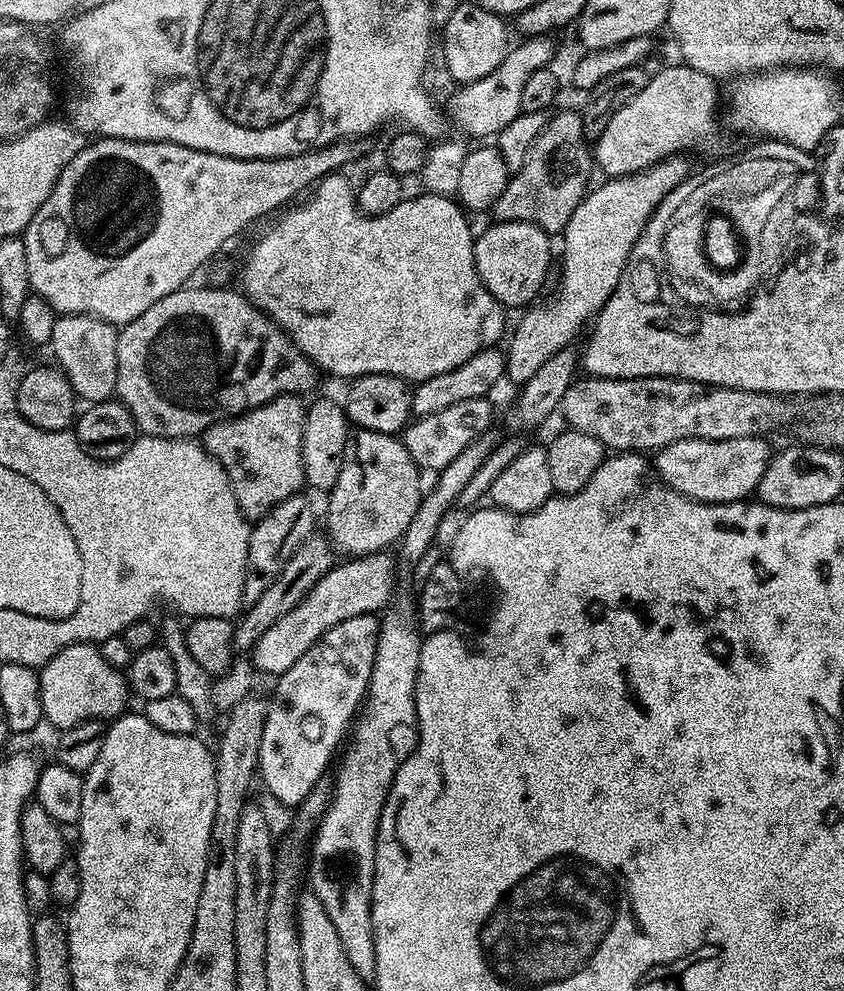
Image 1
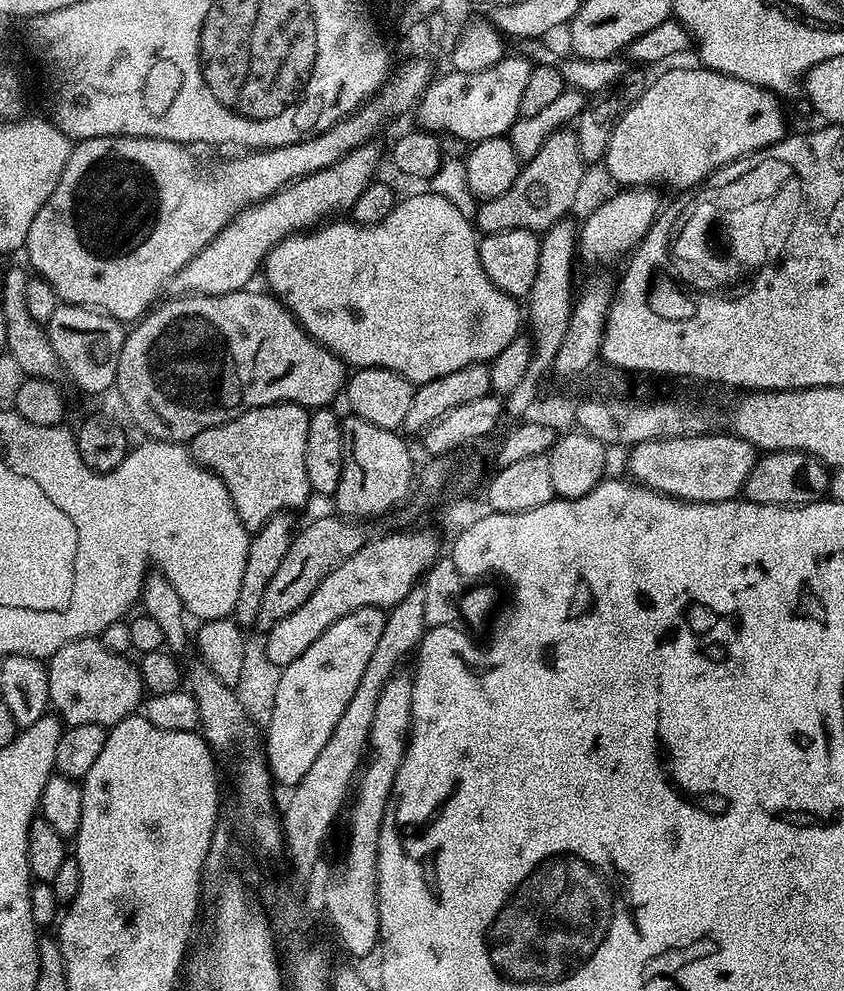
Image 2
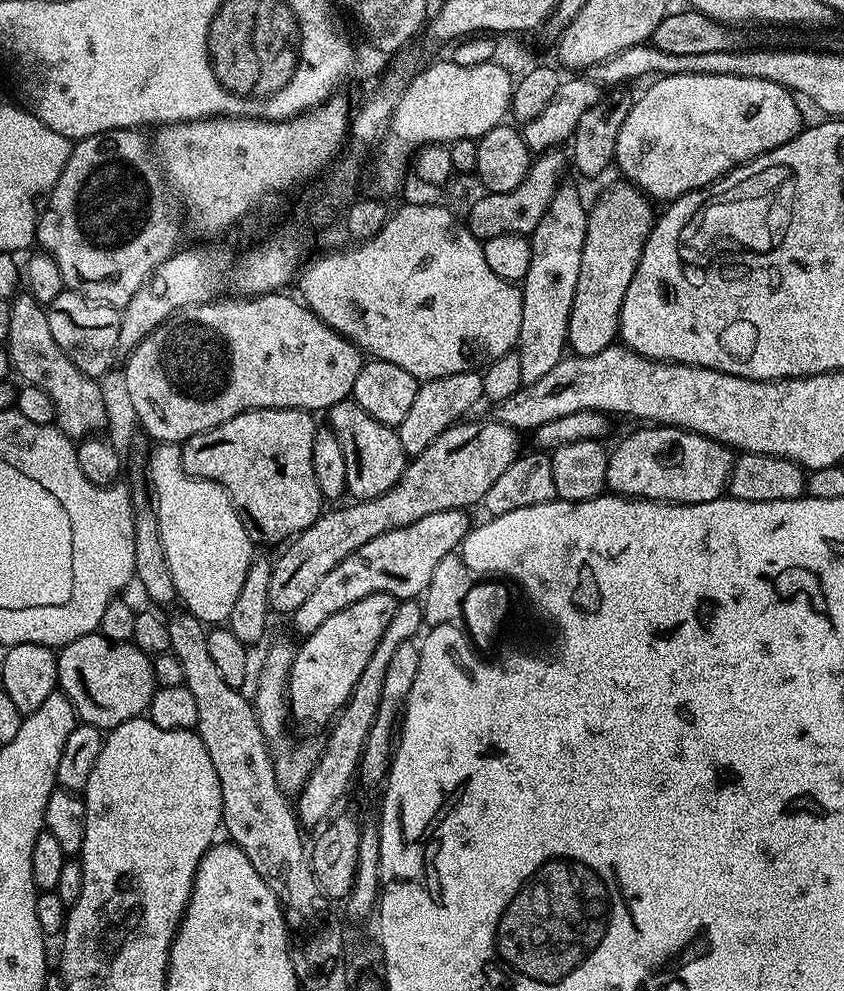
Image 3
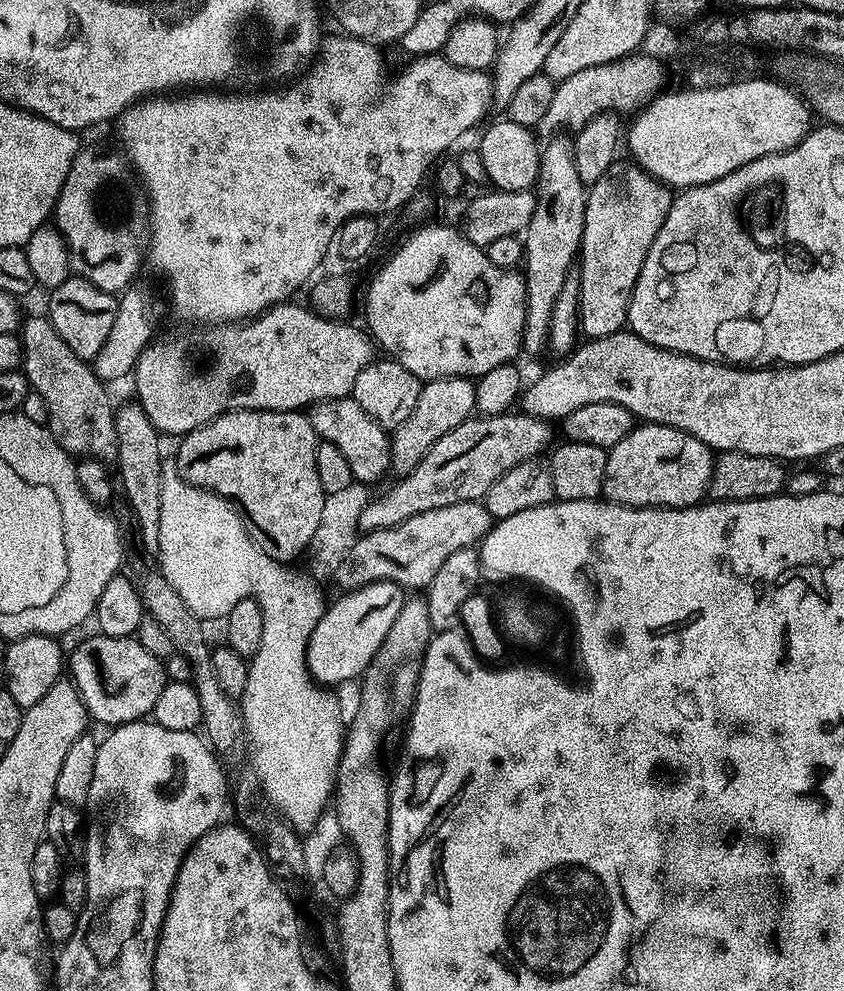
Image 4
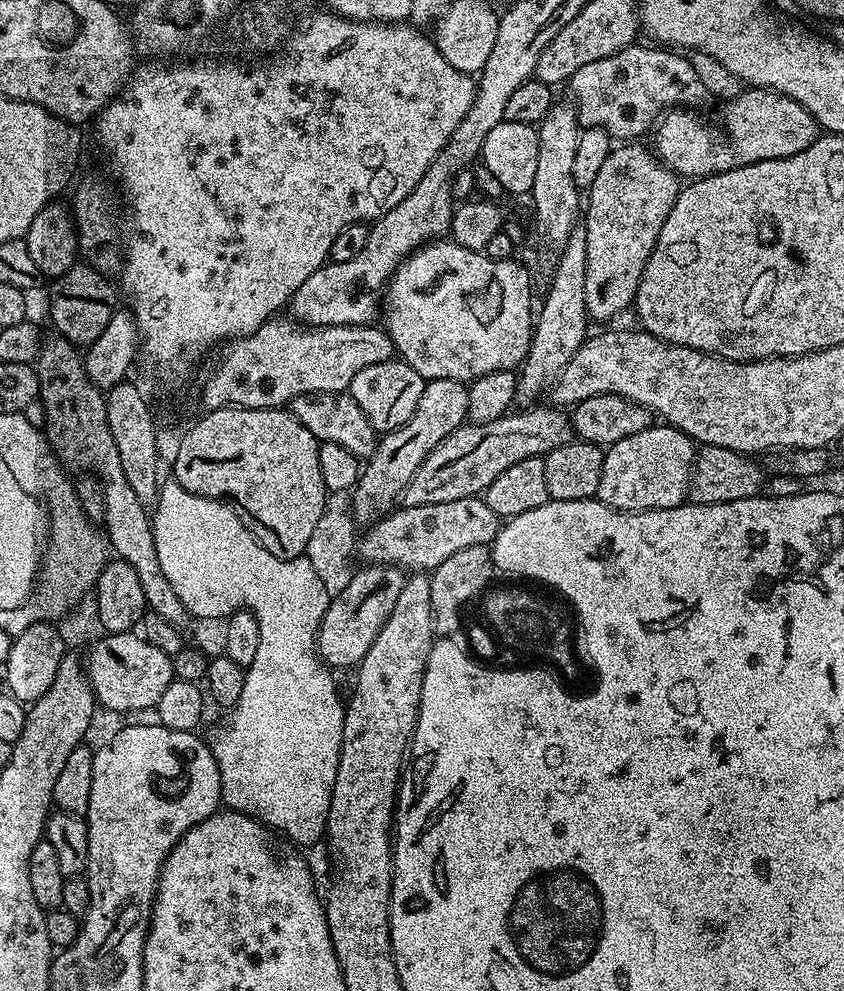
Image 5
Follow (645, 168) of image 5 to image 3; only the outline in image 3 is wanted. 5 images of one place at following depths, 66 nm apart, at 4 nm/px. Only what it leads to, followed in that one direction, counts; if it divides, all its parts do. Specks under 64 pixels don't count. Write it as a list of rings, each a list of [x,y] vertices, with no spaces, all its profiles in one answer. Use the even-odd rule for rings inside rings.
[[[619,182],[620,184],[612,184],[600,197],[596,200],[596,205],[591,205],[588,213],[588,229],[586,230],[586,242],[582,250],[582,270],[578,270],[578,286],[574,290],[574,306],[570,310],[570,322],[568,323],[568,348],[575,355],[589,356],[590,354],[599,354],[600,351],[606,350],[611,344],[617,343],[620,334],[620,311],[622,310],[622,298],[626,298],[626,290],[630,286],[630,278],[634,278],[634,270],[638,270],[638,262],[642,258],[642,254],[649,247],[648,235],[654,230],[654,212],[652,216],[653,201],[645,196],[643,192],[634,184],[627,182]]]

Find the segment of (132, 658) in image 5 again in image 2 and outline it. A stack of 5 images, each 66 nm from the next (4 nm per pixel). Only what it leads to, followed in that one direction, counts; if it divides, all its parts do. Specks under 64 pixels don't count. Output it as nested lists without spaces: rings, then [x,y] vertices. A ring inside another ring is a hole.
[[[96,638],[75,640],[59,648],[47,661],[48,685],[50,686],[48,702],[51,711],[68,726],[100,724],[106,729],[111,729],[113,724],[122,722],[127,716],[133,715],[141,707],[146,693],[139,667],[133,661],[131,664],[128,659],[127,655],[106,650],[106,646],[102,646]]]

